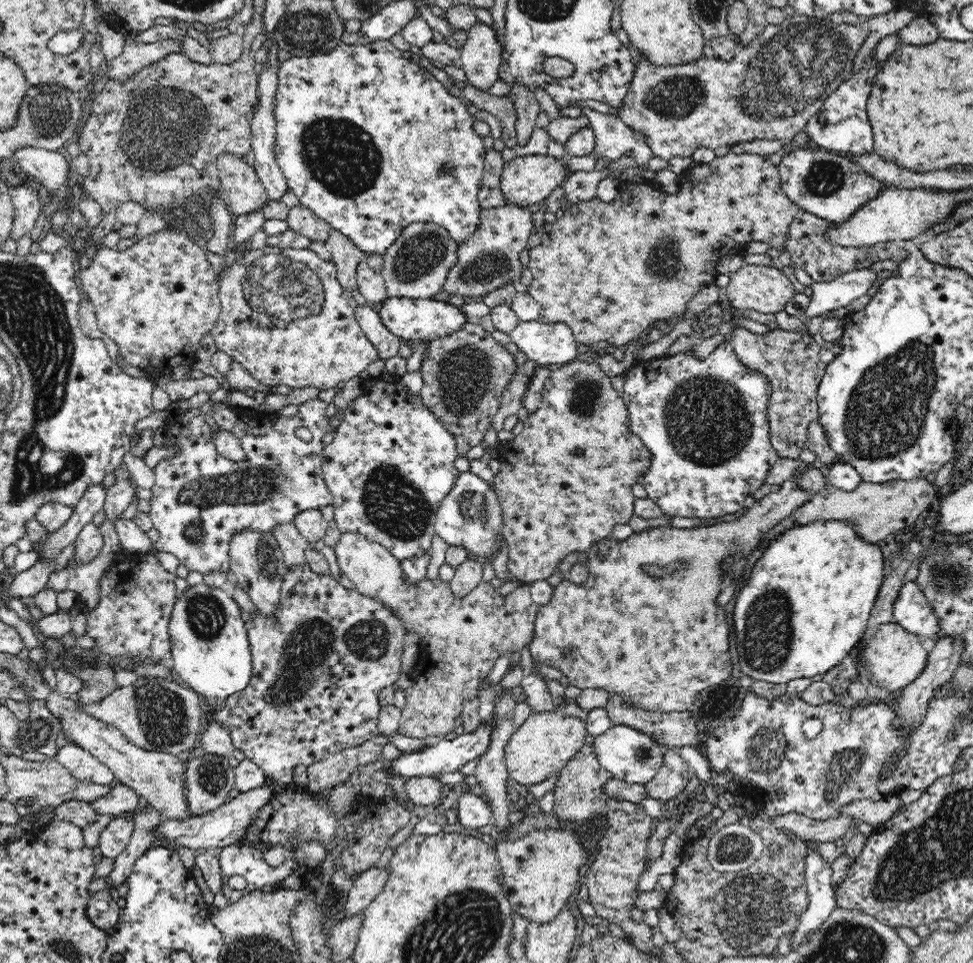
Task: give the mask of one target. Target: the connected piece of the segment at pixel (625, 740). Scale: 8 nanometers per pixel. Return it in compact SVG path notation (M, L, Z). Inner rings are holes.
M612 725L604 734L598 735L592 743L597 761L617 779L629 783L650 782L663 766L664 749L652 737L638 732L630 726Z

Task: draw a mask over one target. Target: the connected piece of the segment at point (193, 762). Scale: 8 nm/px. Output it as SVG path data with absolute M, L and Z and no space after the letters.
M205 754L202 758L190 757L186 762L185 793L191 816L206 814L226 802L226 794L235 787L235 768L221 755Z

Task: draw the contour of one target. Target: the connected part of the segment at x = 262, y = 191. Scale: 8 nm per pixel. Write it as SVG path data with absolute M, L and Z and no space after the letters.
M222 154L216 162L225 201L234 213L234 217L246 216L252 212L262 212L270 202L265 187L259 180L254 168L248 166L244 158L236 158L234 154Z

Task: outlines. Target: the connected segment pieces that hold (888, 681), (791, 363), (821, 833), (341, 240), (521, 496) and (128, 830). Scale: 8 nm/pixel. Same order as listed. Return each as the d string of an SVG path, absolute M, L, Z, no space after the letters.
M890 622L877 628L874 637L863 649L863 664L870 682L886 692L900 693L908 684L914 682L926 668L929 653L922 648L920 637Z
M735 328L729 331L729 335L732 336L732 348L738 355L740 362L746 365L750 371L764 375L764 378L768 379L768 383L771 384L766 416L769 420L772 446L776 449L779 457L800 460L800 454L807 449L808 428L812 422L819 420L817 392L827 367L825 363L820 361L821 348L818 347L808 332L798 333L780 328L760 334L743 328Z
M794 812L774 816L774 818L770 818L770 821L781 831L821 843L833 842L836 838L849 836L852 833L850 824L854 822L854 818L843 815L819 821Z
M332 228L324 241L324 248L336 267L338 283L346 294L351 293L357 288L357 266L368 256L360 251L348 237Z
M570 361L562 365L560 369L550 372L546 384L544 384L543 399L540 408L526 420L523 421L523 430L515 438L506 443L499 457L500 471L493 476L493 488L498 493L505 527L501 530L502 540L508 547L508 568L522 584L534 583L536 580L545 580L554 574L558 564L565 556L572 553L586 553L594 545L610 535L616 524L626 524L635 514L634 495L632 495L632 484L638 483L638 476L644 474L646 466L650 466L650 451L646 448L634 433L629 430L628 409L621 394L614 389L610 377L604 375L600 367L595 363Z
M131 815L112 819L100 833L97 853L103 857L115 859L129 845L133 833L134 821Z

